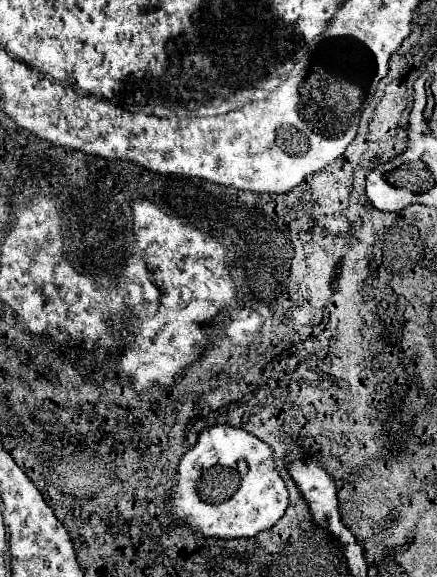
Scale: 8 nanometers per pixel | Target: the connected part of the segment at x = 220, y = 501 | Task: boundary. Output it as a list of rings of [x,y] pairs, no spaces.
[[[211,426],[179,460],[177,486],[169,490],[165,508],[173,520],[181,520],[205,538],[253,538],[285,514],[287,488],[275,470],[273,450],[265,442],[241,428]]]

